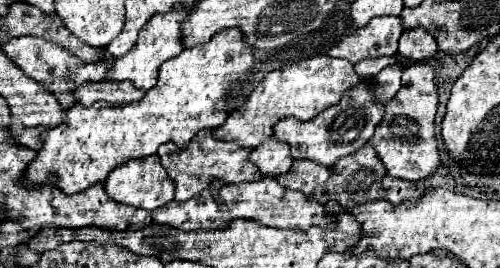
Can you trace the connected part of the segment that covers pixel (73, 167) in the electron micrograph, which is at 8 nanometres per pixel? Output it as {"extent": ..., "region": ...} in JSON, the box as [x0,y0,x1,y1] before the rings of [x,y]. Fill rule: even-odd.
{"extent":[22,29,254,195],"region":[[[224,29],[212,41],[184,49],[178,57],[166,61],[160,67],[158,83],[140,101],[128,105],[98,101],[92,107],[76,103],[66,111],[64,123],[42,133],[42,149],[26,167],[22,185],[54,183],[66,195],[74,195],[104,183],[108,173],[122,163],[154,155],[162,143],[172,141],[178,149],[186,147],[198,131],[216,129],[226,121],[228,97],[238,95],[252,65],[254,57],[242,33]]]}

